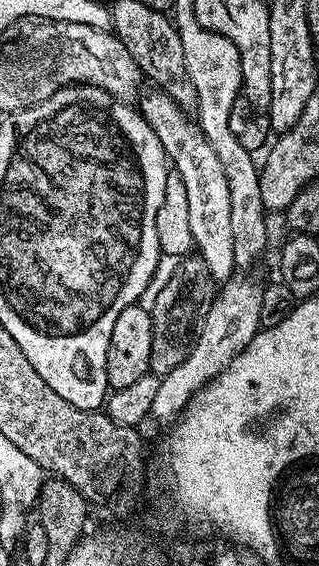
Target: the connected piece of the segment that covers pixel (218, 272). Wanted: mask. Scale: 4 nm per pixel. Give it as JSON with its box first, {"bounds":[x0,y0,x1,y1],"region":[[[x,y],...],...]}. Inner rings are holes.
{"bounds":[159,120,236,283],"region":[[[183,120],[183,124],[173,124],[159,142],[163,145],[170,165],[181,176],[181,180],[185,180],[185,196],[189,196],[189,232],[193,232],[197,258],[212,283],[223,282],[230,274],[236,273],[233,235],[229,228],[229,185],[225,171],[210,147],[209,140],[194,121]]]}

